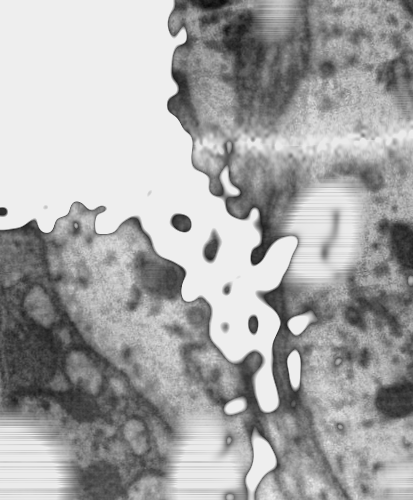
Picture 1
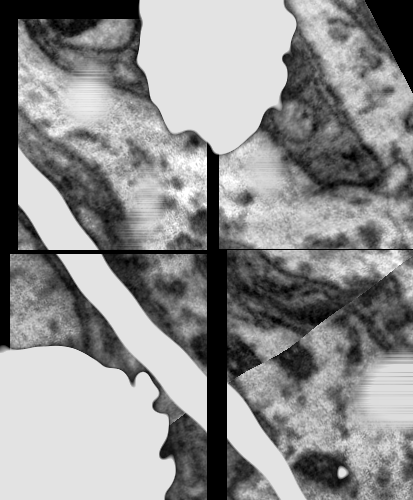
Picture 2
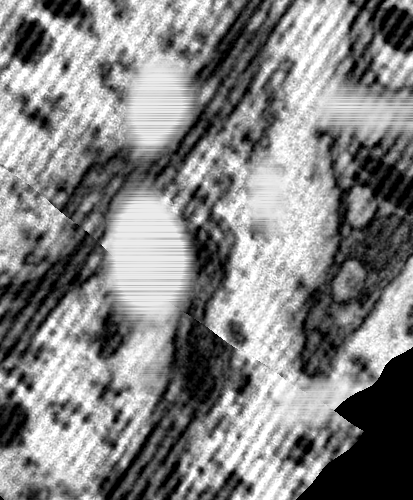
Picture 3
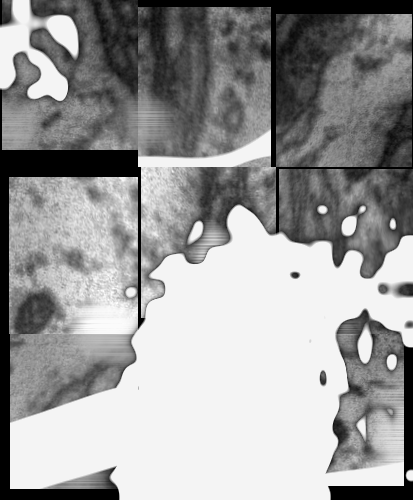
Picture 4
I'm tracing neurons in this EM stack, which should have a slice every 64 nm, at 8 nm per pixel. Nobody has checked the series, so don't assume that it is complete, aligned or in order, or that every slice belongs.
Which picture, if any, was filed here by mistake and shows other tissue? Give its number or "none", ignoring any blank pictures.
none

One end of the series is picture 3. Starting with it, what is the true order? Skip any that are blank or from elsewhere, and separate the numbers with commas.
3, 4, 2, 1

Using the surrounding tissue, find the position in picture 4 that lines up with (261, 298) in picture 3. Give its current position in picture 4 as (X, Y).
(359, 104)

